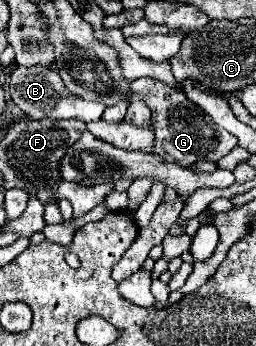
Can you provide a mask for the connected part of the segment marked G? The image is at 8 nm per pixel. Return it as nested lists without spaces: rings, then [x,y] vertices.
[[[139,77],[129,83],[131,99],[145,101],[145,105],[153,111],[153,129],[155,129],[155,153],[167,163],[179,163],[181,167],[189,167],[199,159],[219,161],[225,157],[235,145],[237,139],[229,135],[223,127],[215,125],[211,117],[193,105],[179,87],[167,87],[163,81],[155,81],[151,77]]]

